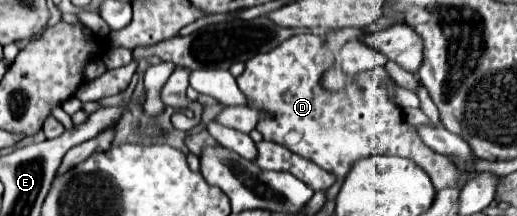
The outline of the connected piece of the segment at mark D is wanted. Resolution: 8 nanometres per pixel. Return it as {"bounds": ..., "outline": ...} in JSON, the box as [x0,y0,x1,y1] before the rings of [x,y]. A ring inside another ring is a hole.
{"bounds":[237,26,457,190],"outline":[[[335,26],[335,28],[297,28],[295,30],[301,30],[301,32],[295,34],[297,36],[291,36],[293,38],[285,40],[281,46],[273,48],[271,52],[257,54],[251,60],[247,60],[245,72],[237,78],[239,90],[249,100],[249,106],[263,112],[263,118],[257,124],[257,130],[263,134],[263,140],[271,140],[271,142],[277,142],[277,144],[289,148],[291,152],[315,162],[319,168],[335,174],[337,178],[343,178],[355,160],[373,156],[373,154],[385,154],[385,156],[401,156],[401,158],[409,158],[409,160],[417,162],[417,166],[429,174],[429,178],[433,180],[433,186],[437,190],[453,186],[457,182],[457,170],[451,164],[451,160],[433,152],[421,140],[421,136],[417,136],[417,128],[405,120],[403,108],[391,100],[391,88],[397,84],[389,78],[385,68],[365,70],[359,74],[349,74],[343,70],[345,75],[351,75],[347,88],[343,88],[343,90],[331,92],[321,86],[321,78],[329,68],[333,68],[335,58],[341,65],[339,52],[331,51],[327,46],[327,38],[343,28]],[[315,30],[327,30],[327,34],[319,36],[319,34],[315,34]]]}

